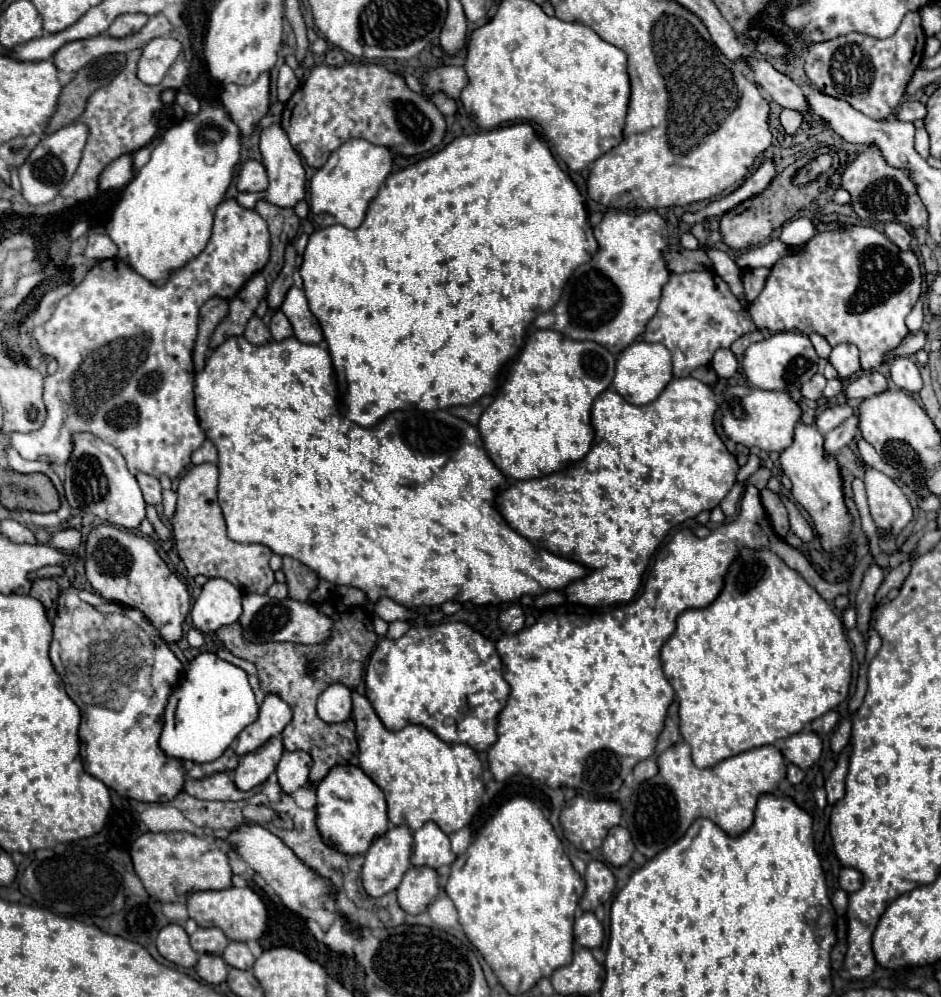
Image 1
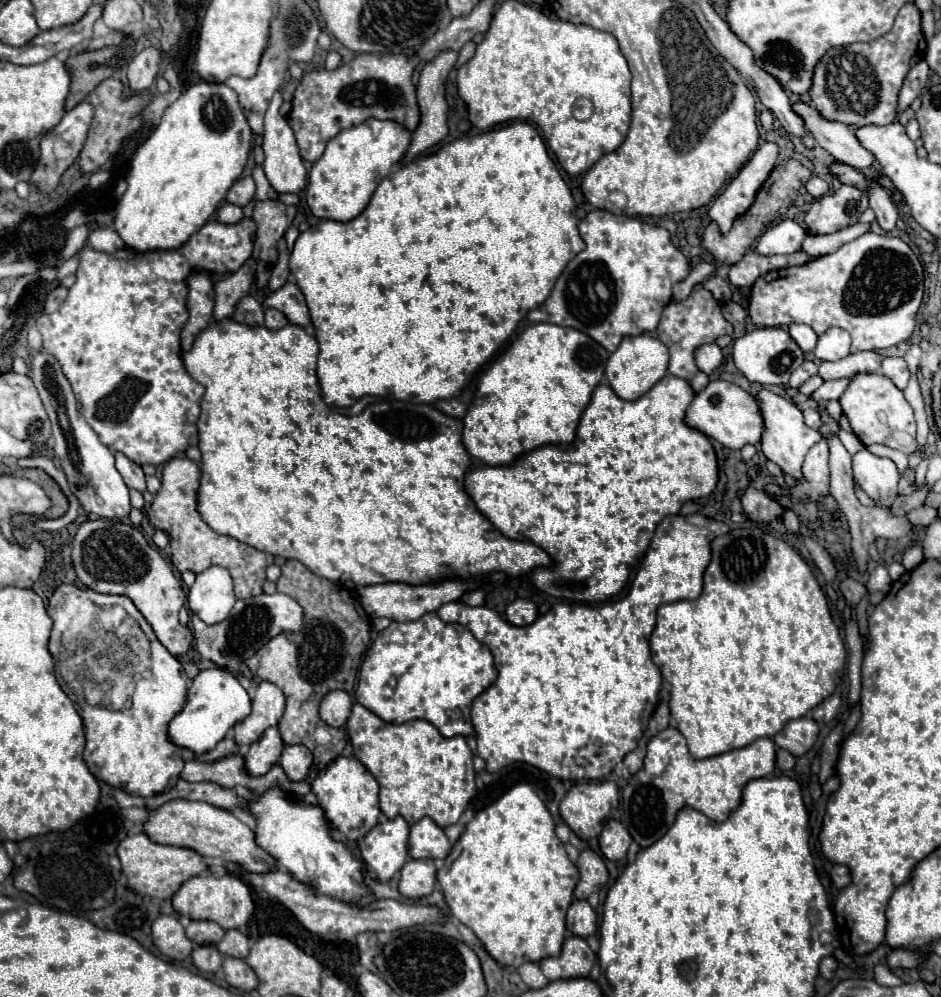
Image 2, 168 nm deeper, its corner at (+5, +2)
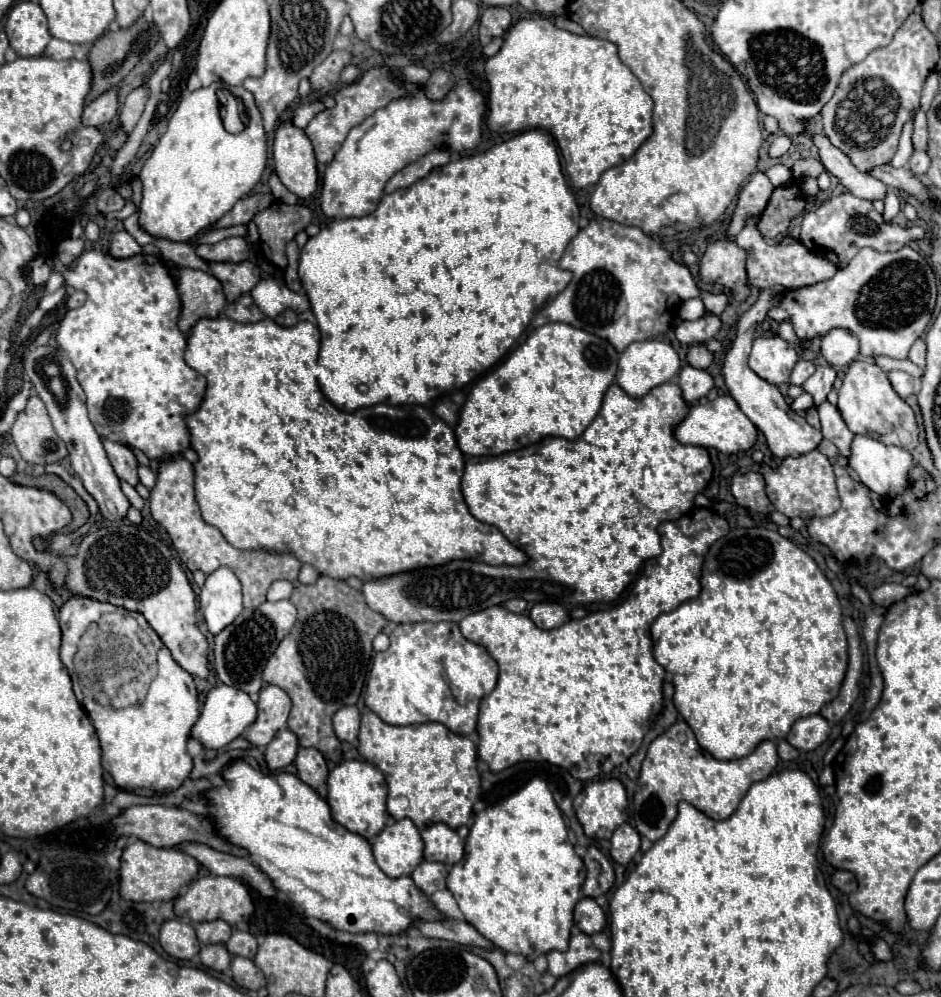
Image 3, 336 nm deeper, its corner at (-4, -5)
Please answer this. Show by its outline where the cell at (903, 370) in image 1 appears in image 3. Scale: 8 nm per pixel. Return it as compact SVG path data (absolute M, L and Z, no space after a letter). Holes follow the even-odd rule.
M892 370L892 372L888 372L888 378L890 378L890 384L900 398L906 398L906 396L914 394L916 380L910 374L906 374L902 370Z

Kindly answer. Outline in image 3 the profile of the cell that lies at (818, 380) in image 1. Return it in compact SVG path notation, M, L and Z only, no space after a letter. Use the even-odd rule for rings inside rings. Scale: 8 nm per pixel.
M798 360L794 370L792 370L792 376L790 376L790 384L796 384L796 386L802 386L812 374L814 374L814 364L808 362L808 360Z

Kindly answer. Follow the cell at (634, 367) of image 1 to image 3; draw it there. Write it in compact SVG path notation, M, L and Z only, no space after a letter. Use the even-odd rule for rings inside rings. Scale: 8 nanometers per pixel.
M644 340L644 342L634 342L630 344L622 354L618 362L618 372L616 372L616 382L618 386L632 398L642 398L646 396L652 388L670 382L680 370L680 358L676 350L660 340Z

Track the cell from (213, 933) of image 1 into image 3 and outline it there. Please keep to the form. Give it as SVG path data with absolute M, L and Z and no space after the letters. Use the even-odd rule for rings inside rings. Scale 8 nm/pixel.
M222 920L198 922L198 924L194 924L194 928L196 928L196 936L202 944L224 944L232 934L232 926Z

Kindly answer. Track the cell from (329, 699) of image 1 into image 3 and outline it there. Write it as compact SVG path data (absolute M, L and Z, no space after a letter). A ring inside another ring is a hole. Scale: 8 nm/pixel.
M344 706L334 714L334 732L342 742L354 744L358 740L360 728L360 712L356 706Z

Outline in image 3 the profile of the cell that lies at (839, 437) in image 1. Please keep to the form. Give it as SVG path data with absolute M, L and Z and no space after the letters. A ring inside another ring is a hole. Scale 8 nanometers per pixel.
M812 450L810 454L800 454L798 458L784 458L778 468L770 468L768 464L760 464L760 474L766 480L766 494L774 508L788 518L800 516L802 520L810 520L814 516L830 516L840 508L840 496L834 482L834 470L830 460Z

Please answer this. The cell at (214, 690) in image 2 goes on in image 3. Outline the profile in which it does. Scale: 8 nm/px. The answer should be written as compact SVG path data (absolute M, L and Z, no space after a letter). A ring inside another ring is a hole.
M216 686L208 692L200 720L192 728L192 736L198 738L204 748L218 750L226 744L230 744L234 738L238 738L256 718L256 704L250 700L250 696L234 686Z

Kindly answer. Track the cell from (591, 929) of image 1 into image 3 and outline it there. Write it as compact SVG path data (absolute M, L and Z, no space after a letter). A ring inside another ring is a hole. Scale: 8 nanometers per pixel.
M580 898L574 908L574 924L584 934L602 932L606 926L606 916L594 898Z

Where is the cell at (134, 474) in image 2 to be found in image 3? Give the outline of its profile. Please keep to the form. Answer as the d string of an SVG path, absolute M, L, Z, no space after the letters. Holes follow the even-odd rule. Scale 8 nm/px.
M102 438L102 444L104 444L104 450L106 450L106 456L116 472L116 476L120 480L126 480L128 484L136 486L138 484L138 460L134 458L134 454L124 446L124 444L118 444L110 438Z

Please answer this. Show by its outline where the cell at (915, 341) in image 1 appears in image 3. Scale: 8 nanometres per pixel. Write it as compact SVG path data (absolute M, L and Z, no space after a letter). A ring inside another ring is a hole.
M818 366L816 372L802 384L802 388L810 396L814 396L814 402L824 402L834 380L836 380L836 372L830 366Z

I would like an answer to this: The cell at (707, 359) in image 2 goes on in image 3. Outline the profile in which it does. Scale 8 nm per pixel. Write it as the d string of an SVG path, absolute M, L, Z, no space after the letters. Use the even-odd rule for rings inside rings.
M692 344L692 346L688 346L686 360L688 360L688 364L692 364L694 368L706 370L706 368L712 364L712 354L706 350L704 344Z

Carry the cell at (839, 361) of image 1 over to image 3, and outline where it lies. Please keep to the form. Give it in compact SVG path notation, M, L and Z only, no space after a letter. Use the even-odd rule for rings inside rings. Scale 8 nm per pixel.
M834 328L820 340L820 354L830 366L846 368L858 358L858 338L844 328Z

